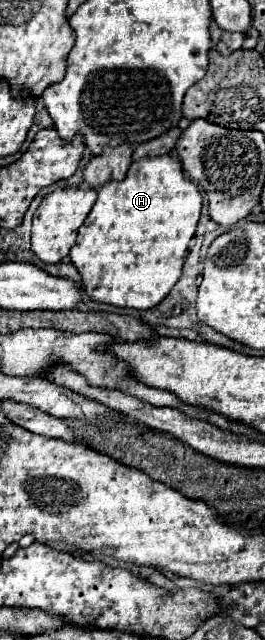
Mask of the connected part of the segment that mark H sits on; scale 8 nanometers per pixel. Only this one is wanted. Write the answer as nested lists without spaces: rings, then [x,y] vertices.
[[[156,155],[134,161],[122,181],[104,183],[98,191],[98,199],[92,211],[78,229],[76,245],[70,249],[70,259],[82,275],[86,295],[94,301],[116,307],[150,309],[158,305],[180,279],[188,241],[194,237],[200,209],[202,197],[196,185],[186,179],[182,163],[172,155]]]

